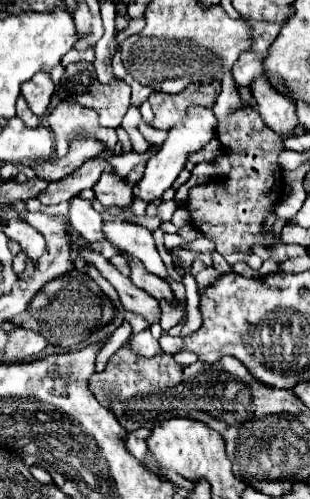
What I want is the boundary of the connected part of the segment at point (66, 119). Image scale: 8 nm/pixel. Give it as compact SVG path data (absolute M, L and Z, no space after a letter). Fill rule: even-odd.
M61 101L47 115L47 123L55 135L55 153L59 157L67 153L69 141L73 141L73 137L93 137L103 141L115 155L121 153L121 149L115 149L119 143L115 129L101 127L97 121L97 113L93 113L93 109L85 105Z

